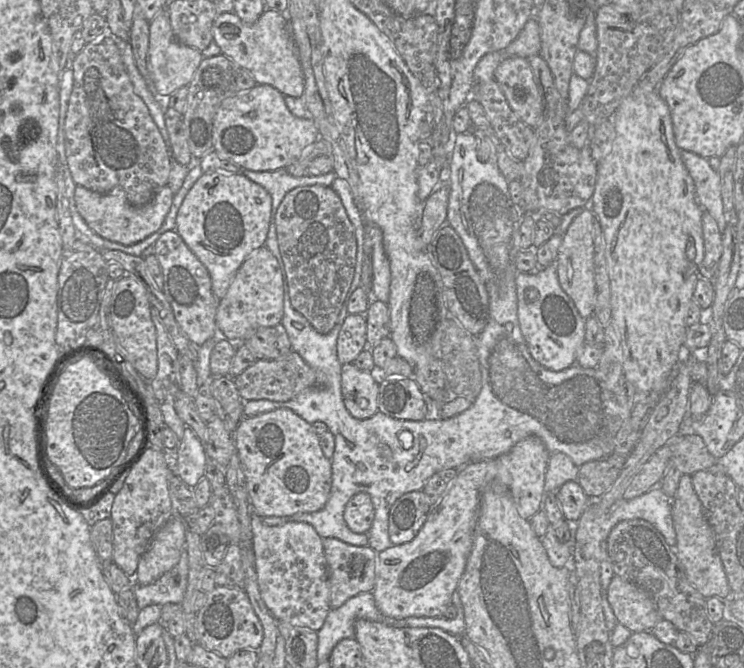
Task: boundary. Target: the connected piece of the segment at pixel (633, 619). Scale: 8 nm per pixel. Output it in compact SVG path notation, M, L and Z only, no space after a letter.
M614 575L608 587L608 601L617 622L632 633L651 631L662 620L653 597L618 575Z

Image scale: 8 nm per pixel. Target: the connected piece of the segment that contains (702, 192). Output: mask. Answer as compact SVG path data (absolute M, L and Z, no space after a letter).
M681 150L680 154L693 179L699 205L716 220L722 233L727 222L724 215L718 171L714 170L708 160L702 156L685 150Z

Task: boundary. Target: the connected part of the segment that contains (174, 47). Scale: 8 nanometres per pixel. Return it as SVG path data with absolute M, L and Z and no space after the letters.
M167 8L161 10L150 22L149 62L156 97L169 97L177 89L188 86L203 59L198 49L183 45L175 38Z

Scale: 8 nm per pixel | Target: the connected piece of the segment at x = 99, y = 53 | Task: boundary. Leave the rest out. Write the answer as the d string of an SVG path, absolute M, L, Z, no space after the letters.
M111 35L92 41L71 63L74 84L65 118L65 156L73 181L101 194L120 186L130 205L150 202L167 185L169 154L144 101L134 92L121 51Z

